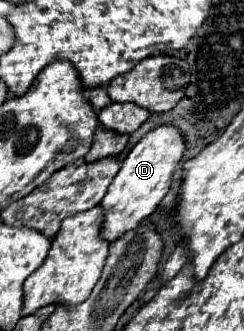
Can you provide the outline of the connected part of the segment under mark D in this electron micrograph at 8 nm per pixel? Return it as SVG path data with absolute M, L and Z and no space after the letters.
M159 126L133 146L129 156L121 162L121 170L113 178L105 198L101 200L103 240L115 242L121 234L137 228L145 218L149 218L155 212L163 196L169 192L173 172L181 162L183 152L185 152L185 138L181 138L181 132L177 132L173 126Z

